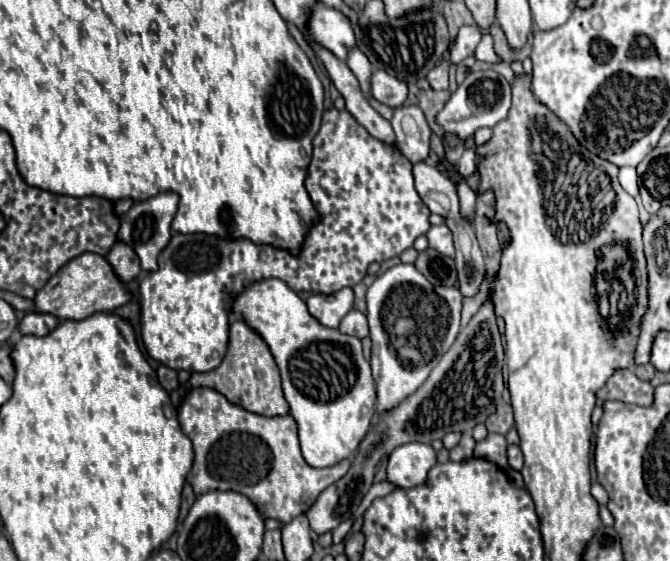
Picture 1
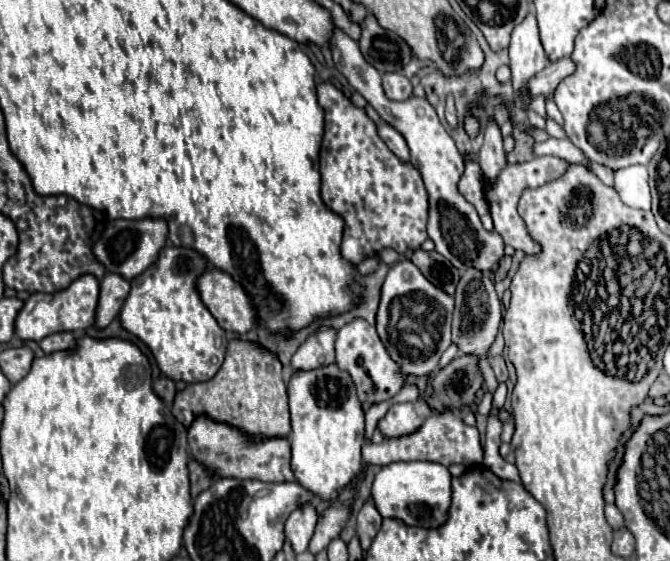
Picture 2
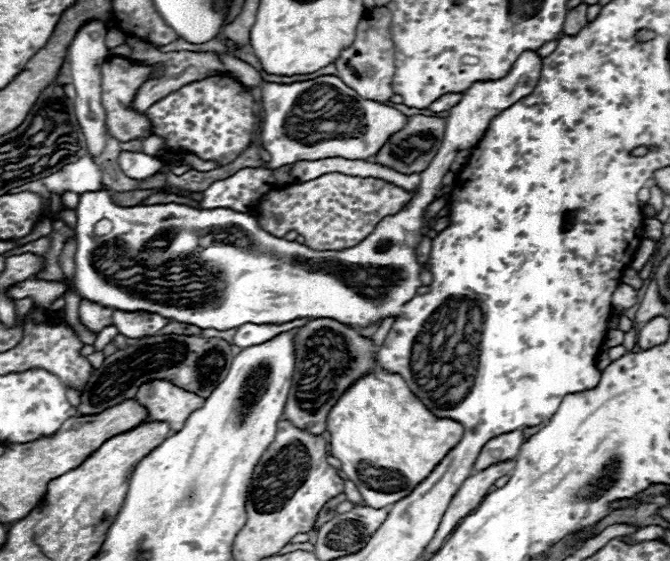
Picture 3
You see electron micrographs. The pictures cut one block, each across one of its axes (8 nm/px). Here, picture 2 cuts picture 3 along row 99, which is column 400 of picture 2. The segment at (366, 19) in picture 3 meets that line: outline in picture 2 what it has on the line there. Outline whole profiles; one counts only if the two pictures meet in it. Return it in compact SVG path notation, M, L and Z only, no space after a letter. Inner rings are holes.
M360 318L352 320L342 330L338 330L338 334L336 334L336 364L340 370L350 374L356 394L358 394L358 400L362 404L372 406L372 404L390 400L402 390L402 386L406 382L406 374L402 372L400 364L392 360L390 352L382 344L376 328Z

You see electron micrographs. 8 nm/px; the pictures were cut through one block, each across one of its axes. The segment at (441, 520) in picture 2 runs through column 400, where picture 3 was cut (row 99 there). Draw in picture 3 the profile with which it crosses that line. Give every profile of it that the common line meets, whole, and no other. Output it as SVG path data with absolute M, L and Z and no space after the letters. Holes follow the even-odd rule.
M526 50L514 62L510 72L500 80L478 80L474 82L462 96L460 104L456 104L448 118L444 140L434 156L432 164L420 174L420 190L412 198L412 202L394 216L384 218L376 230L364 238L360 244L346 248L344 252L316 252L304 244L288 242L284 238L276 238L264 232L252 214L232 212L226 208L212 210L196 210L180 204L158 204L158 206L130 206L122 208L112 204L108 190L84 192L80 194L80 202L76 208L76 242L78 250L74 256L76 272L74 272L74 288L80 298L96 302L106 308L124 310L124 312L156 312L164 318L194 324L200 328L216 328L230 330L240 324L284 324L294 318L334 318L344 324L352 324L352 328L368 326L380 318L400 316L402 306L416 296L416 290L422 286L420 282L420 264L416 260L416 246L422 240L422 214L430 202L434 202L440 194L442 178L448 172L460 150L472 148L486 132L490 120L498 116L502 110L510 108L520 98L528 96L540 78L542 58L534 50ZM108 218L112 222L112 232L106 236L96 236L94 226Z

